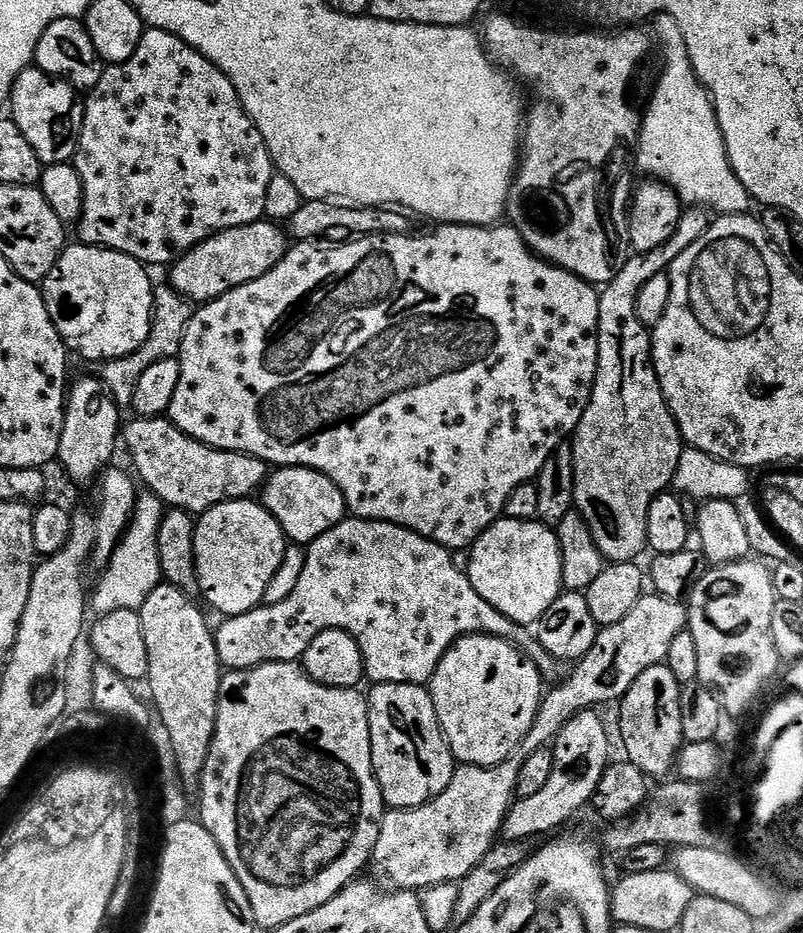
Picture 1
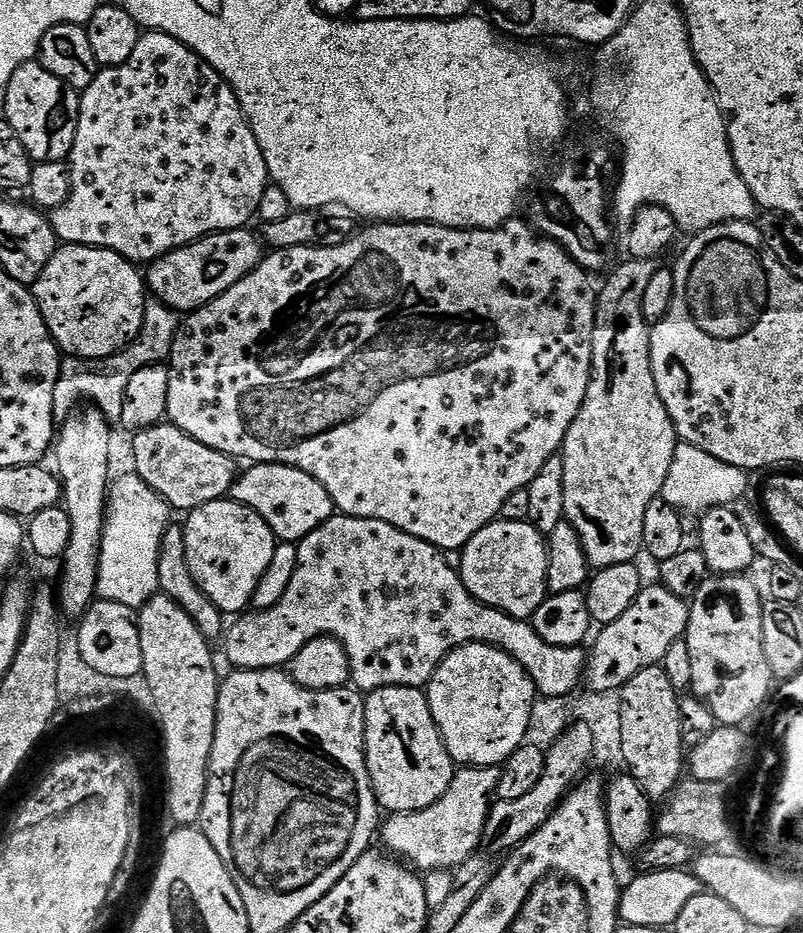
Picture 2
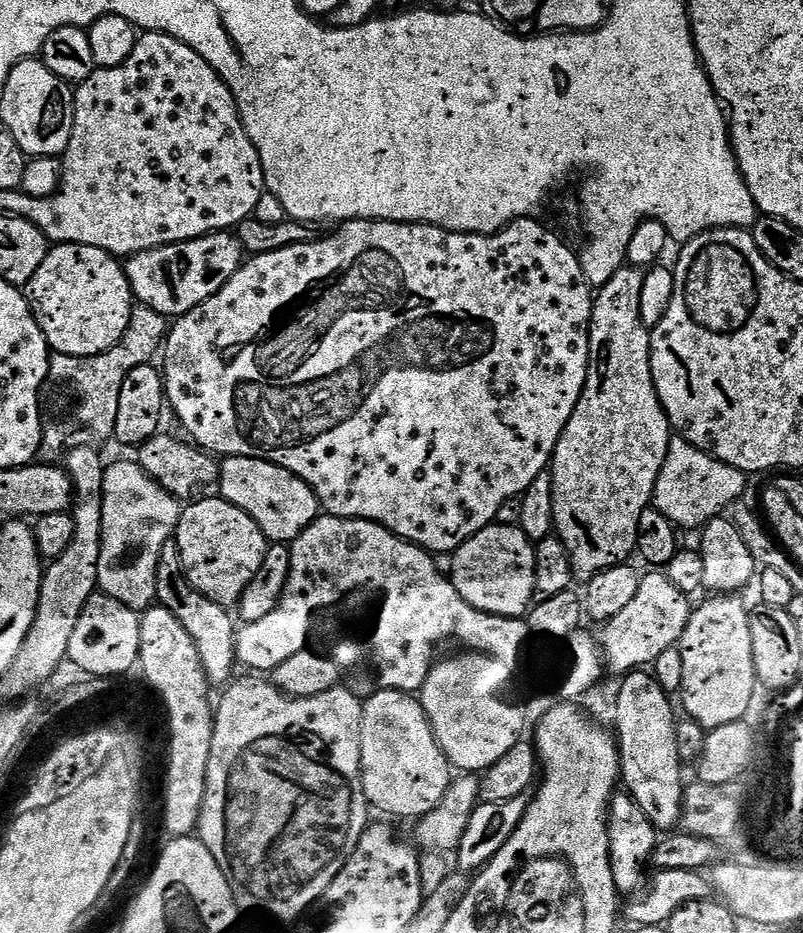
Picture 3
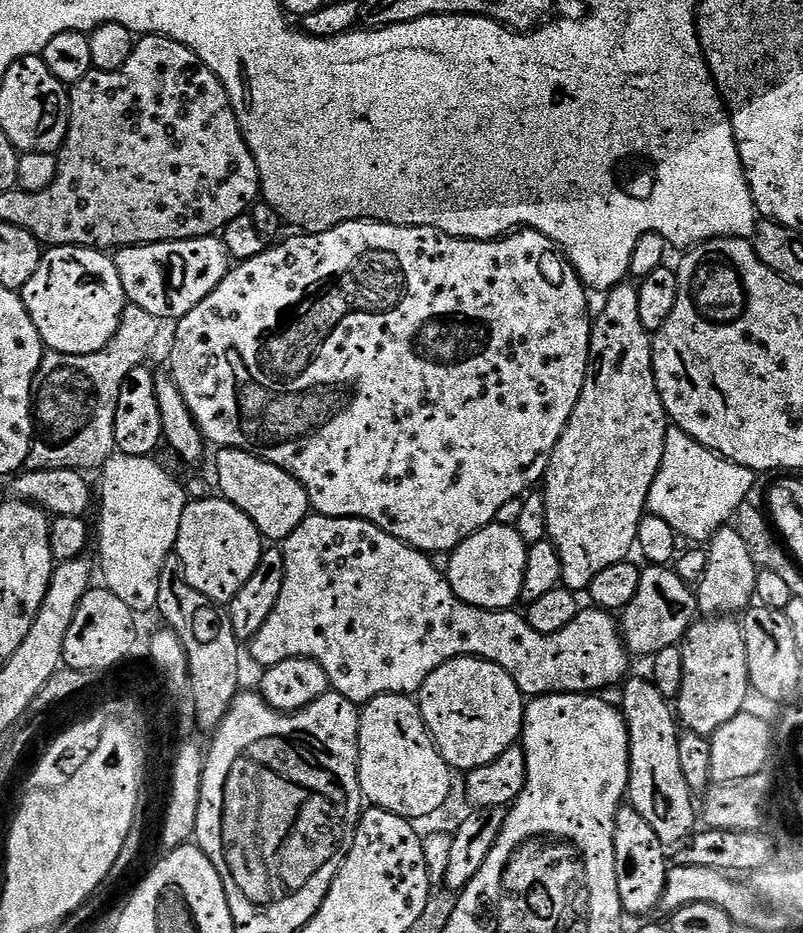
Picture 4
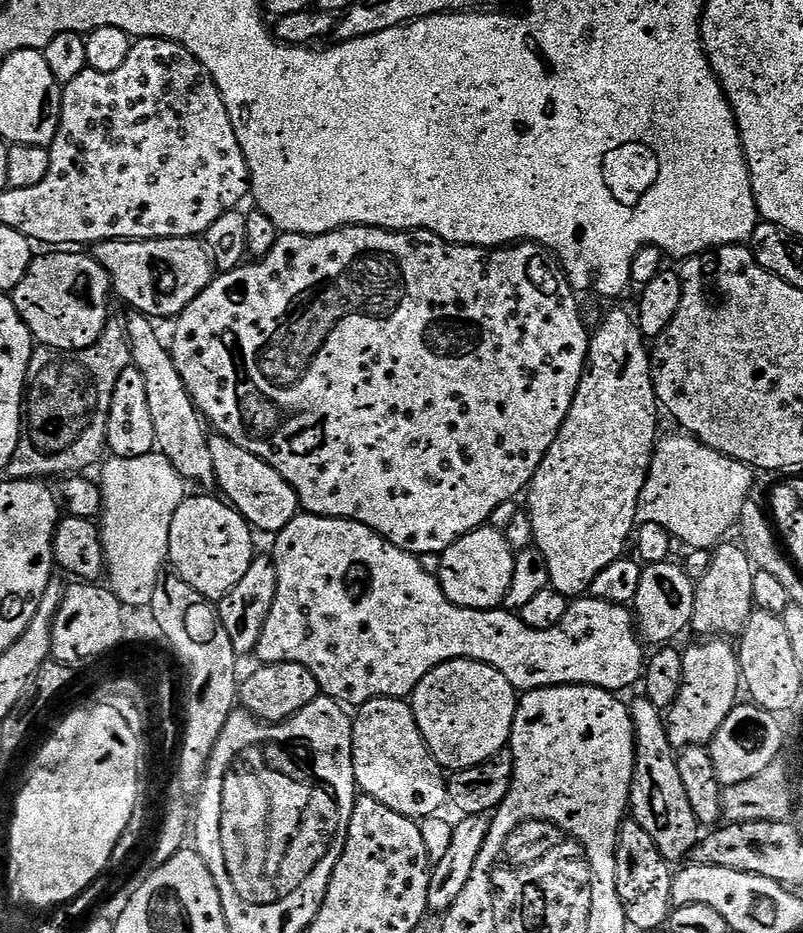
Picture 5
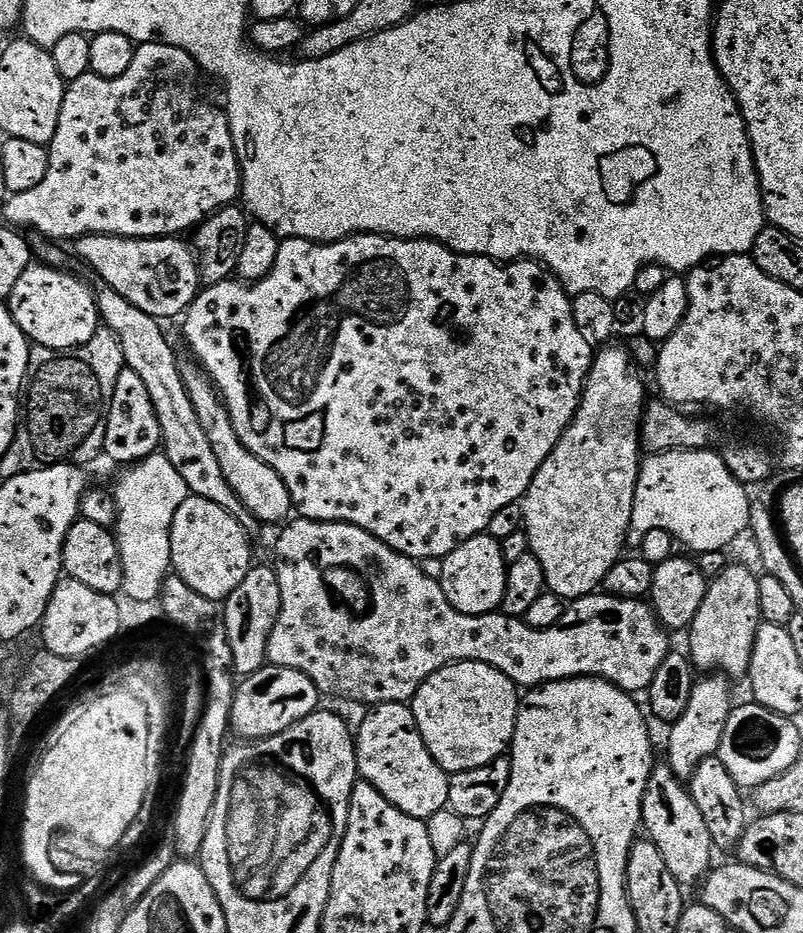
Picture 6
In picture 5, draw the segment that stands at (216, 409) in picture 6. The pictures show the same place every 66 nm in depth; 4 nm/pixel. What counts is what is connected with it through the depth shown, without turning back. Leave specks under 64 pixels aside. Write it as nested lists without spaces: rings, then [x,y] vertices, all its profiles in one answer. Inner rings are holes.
[[[213,435],[211,442],[210,454],[214,457],[217,487],[221,488],[225,499],[242,513],[245,520],[257,531],[278,533],[299,515],[297,492],[282,478],[282,474],[278,474],[278,470],[274,470],[274,466],[242,450],[242,446],[231,444],[225,436]]]

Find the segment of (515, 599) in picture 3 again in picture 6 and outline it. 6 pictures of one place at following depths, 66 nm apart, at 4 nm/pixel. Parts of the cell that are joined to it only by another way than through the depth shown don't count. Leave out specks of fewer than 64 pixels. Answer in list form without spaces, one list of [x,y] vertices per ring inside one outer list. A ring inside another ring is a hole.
[[[481,534],[462,542],[444,557],[440,585],[454,610],[471,616],[497,611],[503,605],[508,581],[509,561],[504,559],[504,545],[492,534]]]

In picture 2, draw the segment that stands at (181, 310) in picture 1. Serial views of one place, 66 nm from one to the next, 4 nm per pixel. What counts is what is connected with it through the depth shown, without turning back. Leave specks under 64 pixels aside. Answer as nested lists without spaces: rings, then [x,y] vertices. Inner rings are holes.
[[[152,298],[144,306],[144,328],[127,348],[101,360],[65,359],[58,382],[54,386],[54,414],[57,421],[67,420],[69,414],[81,407],[80,399],[84,399],[84,402],[91,402],[99,408],[109,421],[119,422],[122,418],[122,402],[126,402],[126,386],[130,386],[130,378],[134,378],[138,370],[151,364],[164,364],[171,357],[176,333],[179,332],[181,323],[181,313],[175,312],[162,301]]]

